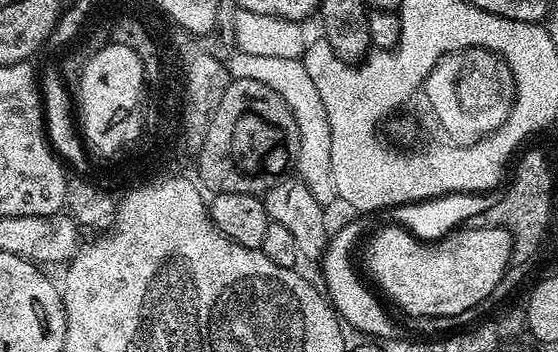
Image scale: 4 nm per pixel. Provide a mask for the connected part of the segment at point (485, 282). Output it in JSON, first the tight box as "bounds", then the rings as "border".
{"bounds":[367,225,512,316],"border":[[[384,225],[379,232],[377,230],[375,234],[367,240],[368,243],[368,271],[376,278],[376,283],[405,311],[405,316],[414,315],[461,315],[464,310],[470,310],[472,308],[479,308],[479,303],[485,299],[485,301],[491,300],[492,291],[495,290],[497,285],[502,281],[504,275],[508,271],[510,264],[512,263],[512,234],[510,234],[505,227],[470,227],[465,226],[463,229],[457,229],[451,234],[448,234],[443,239],[436,242],[424,242],[422,239],[417,239],[410,232],[404,230],[401,227],[393,225]]]}

